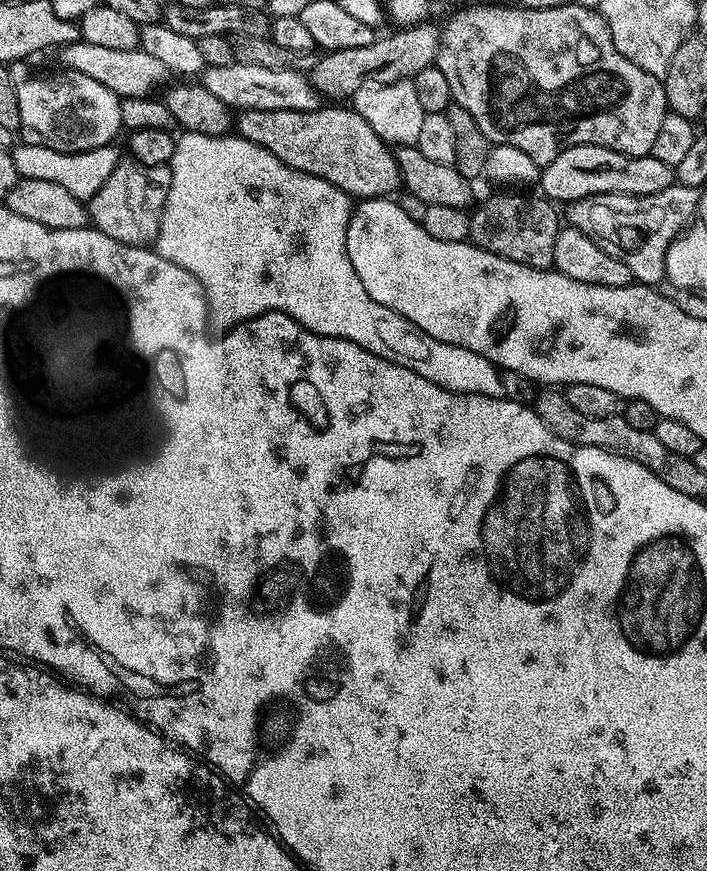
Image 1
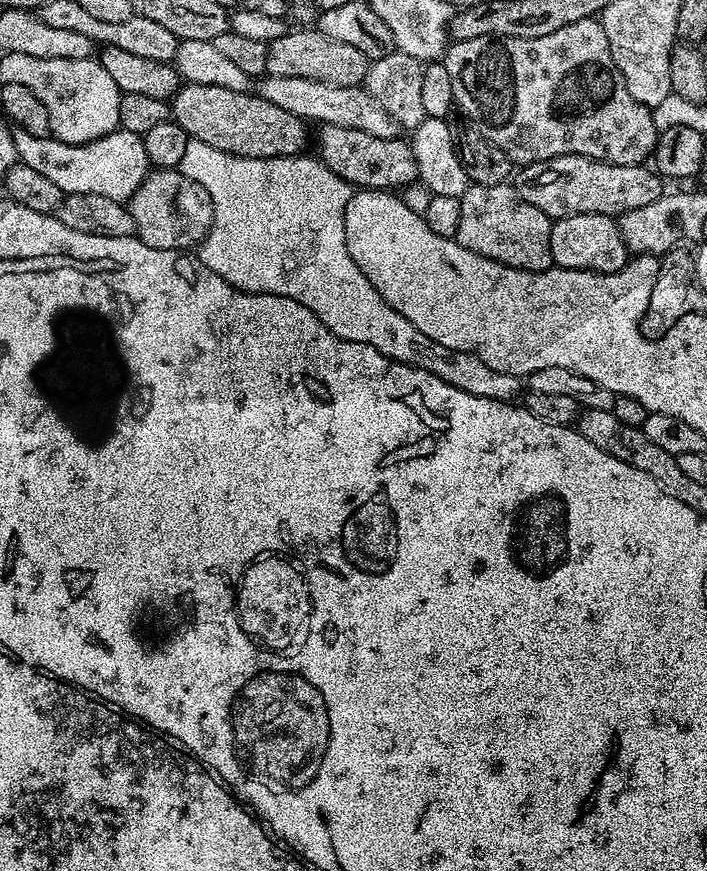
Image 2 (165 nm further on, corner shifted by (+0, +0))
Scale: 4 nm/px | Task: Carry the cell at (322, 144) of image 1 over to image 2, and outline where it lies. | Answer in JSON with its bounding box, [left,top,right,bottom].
[170,82,310,158]

